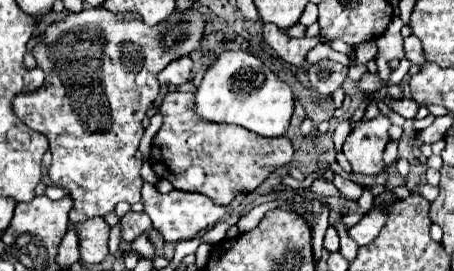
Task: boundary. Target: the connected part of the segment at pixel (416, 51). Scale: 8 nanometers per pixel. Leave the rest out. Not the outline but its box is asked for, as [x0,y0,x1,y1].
[405,34,427,66]

